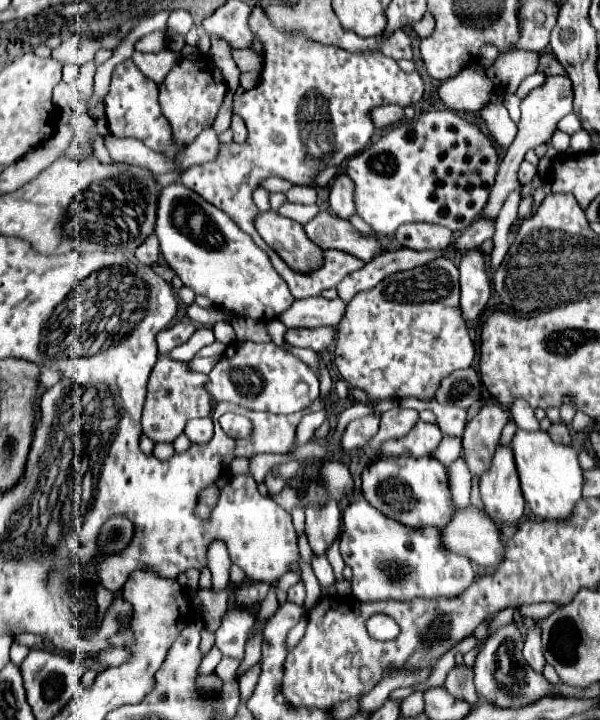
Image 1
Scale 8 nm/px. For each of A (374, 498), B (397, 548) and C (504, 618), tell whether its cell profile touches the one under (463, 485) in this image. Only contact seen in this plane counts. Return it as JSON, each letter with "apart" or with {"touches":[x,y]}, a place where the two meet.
{"A":{"touches":[449,489]},"B":"apart","C":"apart"}

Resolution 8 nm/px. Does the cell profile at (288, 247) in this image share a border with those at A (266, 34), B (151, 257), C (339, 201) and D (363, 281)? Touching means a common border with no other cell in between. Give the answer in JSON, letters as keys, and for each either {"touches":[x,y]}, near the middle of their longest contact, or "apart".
{"A":{"touches":[279,254]},"B":"apart","C":"apart","D":"apart"}

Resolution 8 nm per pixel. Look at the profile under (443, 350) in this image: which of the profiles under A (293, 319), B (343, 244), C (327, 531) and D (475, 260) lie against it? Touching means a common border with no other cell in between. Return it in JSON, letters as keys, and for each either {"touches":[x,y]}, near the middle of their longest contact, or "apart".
{"A":{"touches":[343,315]},"B":"apart","C":"apart","D":{"touches":[459,296]}}

